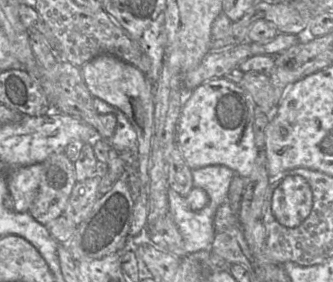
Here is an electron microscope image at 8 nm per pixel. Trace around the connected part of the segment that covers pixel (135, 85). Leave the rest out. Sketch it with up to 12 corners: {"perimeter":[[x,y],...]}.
{"perimeter":[[108,54],[80,70],[92,97],[122,111],[136,132],[141,185],[129,239],[147,226],[153,86]]}

